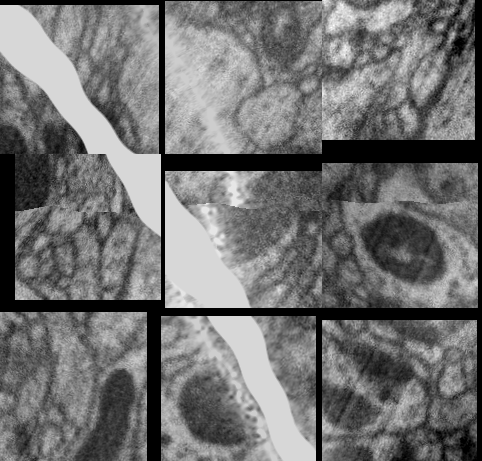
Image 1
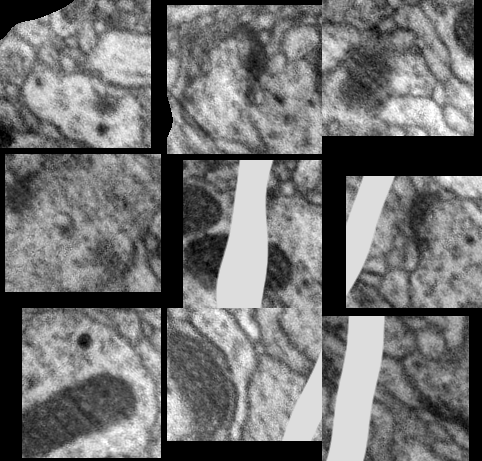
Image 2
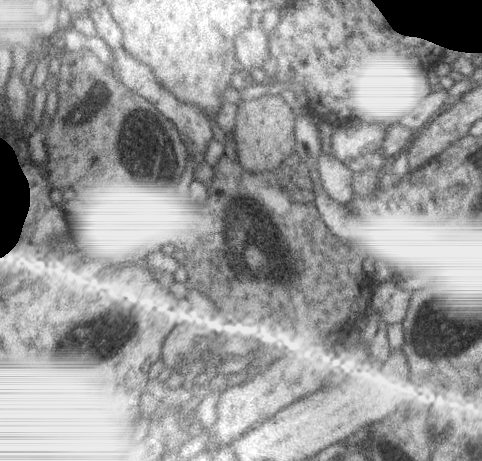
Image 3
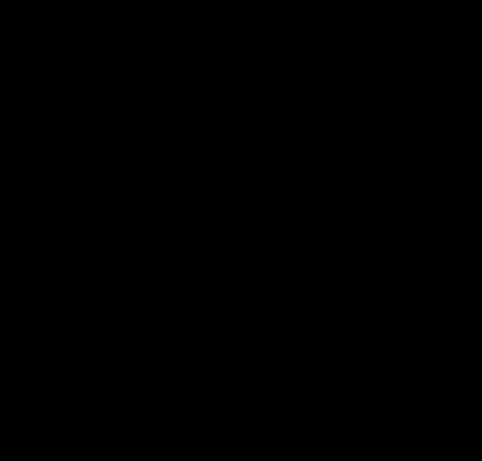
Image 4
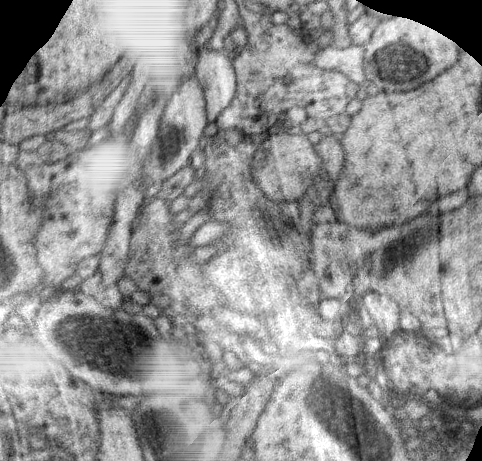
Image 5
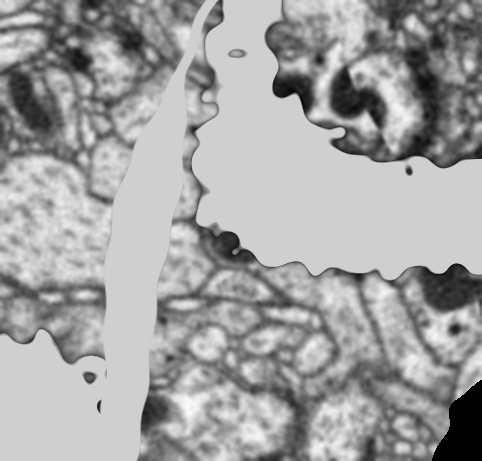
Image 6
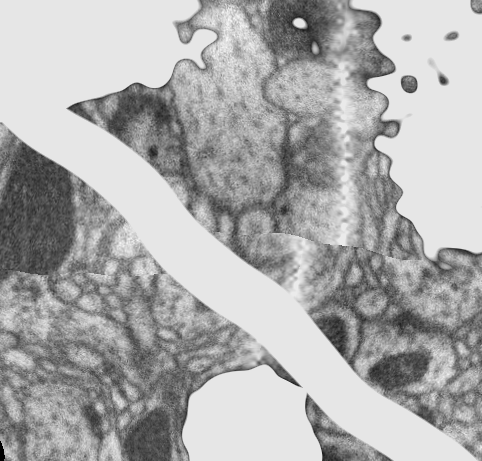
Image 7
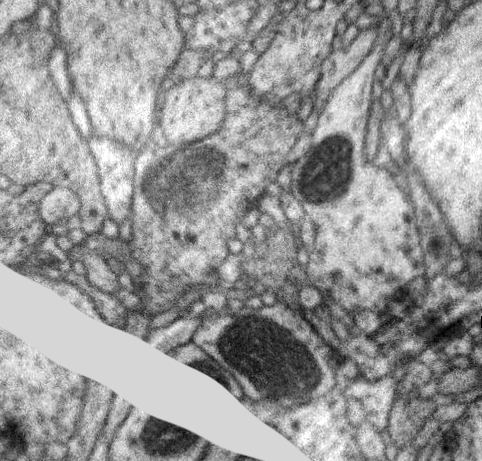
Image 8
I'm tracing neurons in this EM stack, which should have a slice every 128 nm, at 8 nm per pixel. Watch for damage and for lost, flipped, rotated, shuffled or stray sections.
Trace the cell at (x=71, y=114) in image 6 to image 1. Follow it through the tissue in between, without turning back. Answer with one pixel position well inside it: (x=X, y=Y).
(x=321, y=34)

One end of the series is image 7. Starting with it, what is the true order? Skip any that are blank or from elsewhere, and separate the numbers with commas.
7, 1, 6, 8, 5, 2, 3

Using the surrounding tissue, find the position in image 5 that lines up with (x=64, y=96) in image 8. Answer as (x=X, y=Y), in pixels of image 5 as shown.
(x=435, y=227)

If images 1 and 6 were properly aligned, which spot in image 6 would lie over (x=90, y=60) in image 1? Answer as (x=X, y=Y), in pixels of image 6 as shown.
(x=3, y=306)

